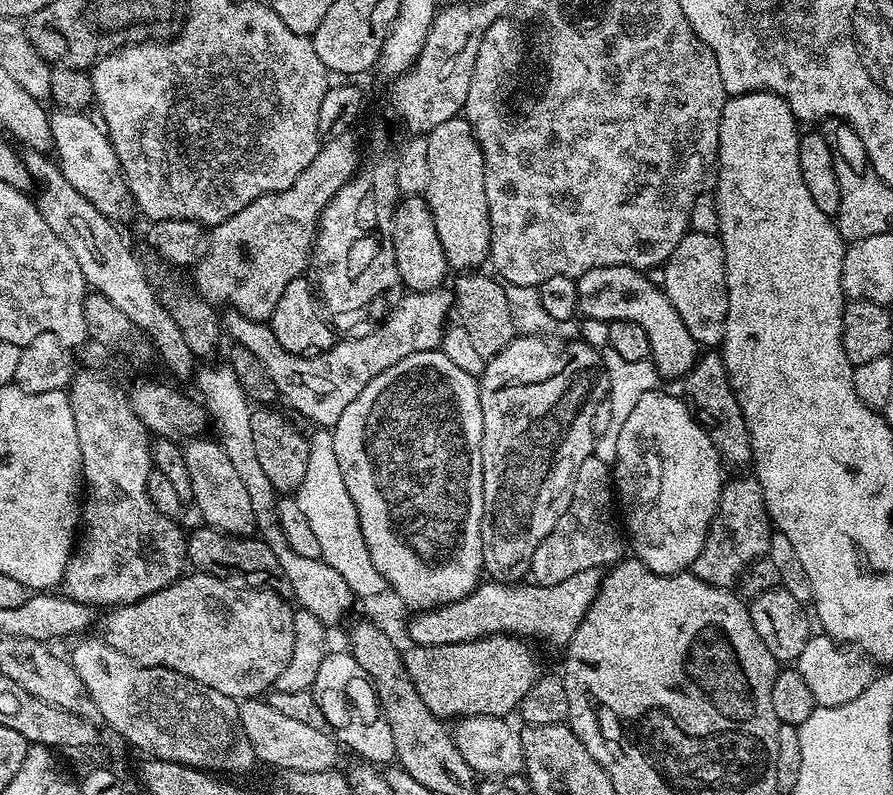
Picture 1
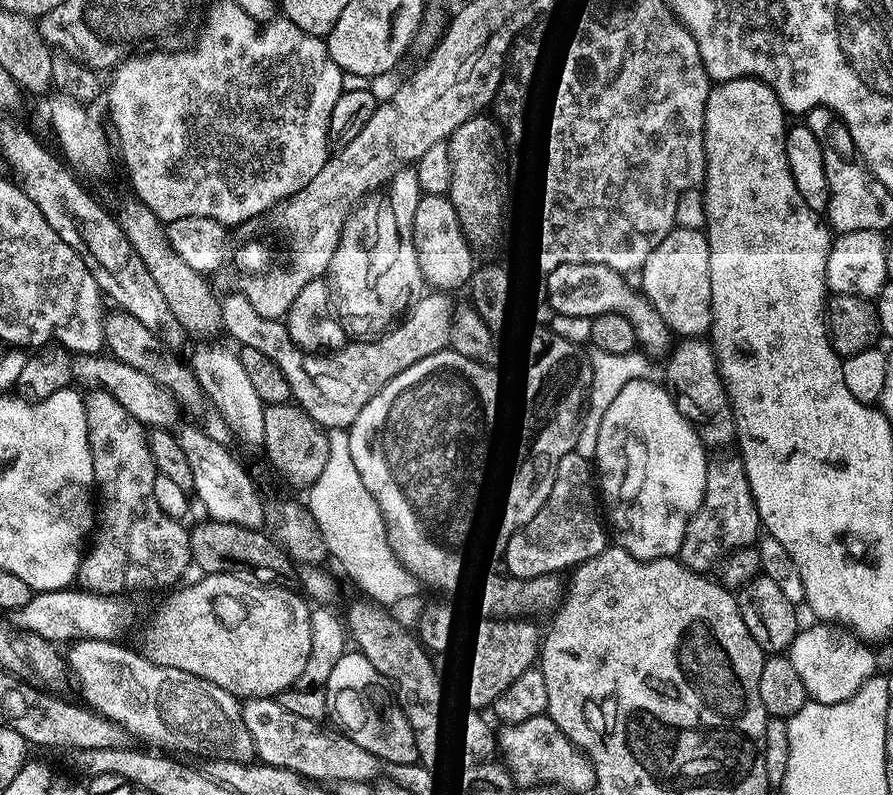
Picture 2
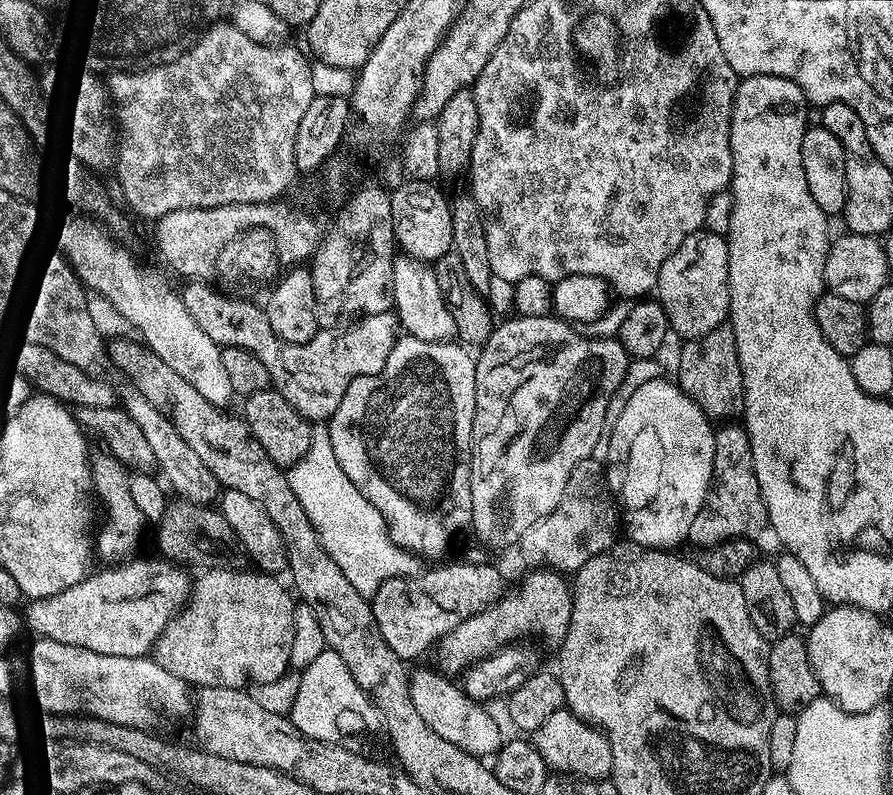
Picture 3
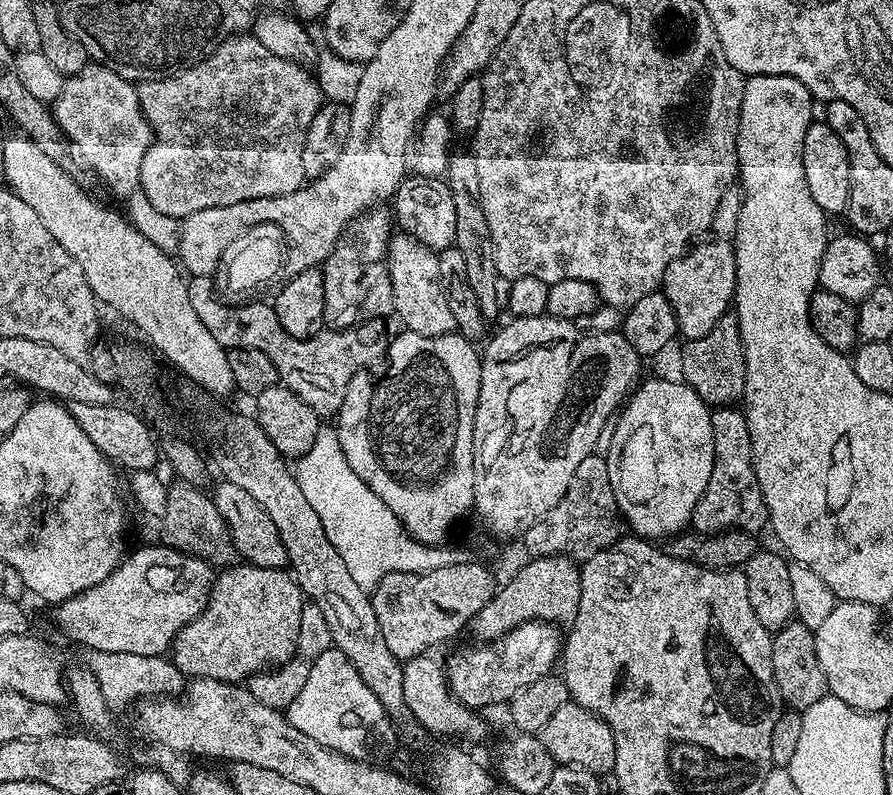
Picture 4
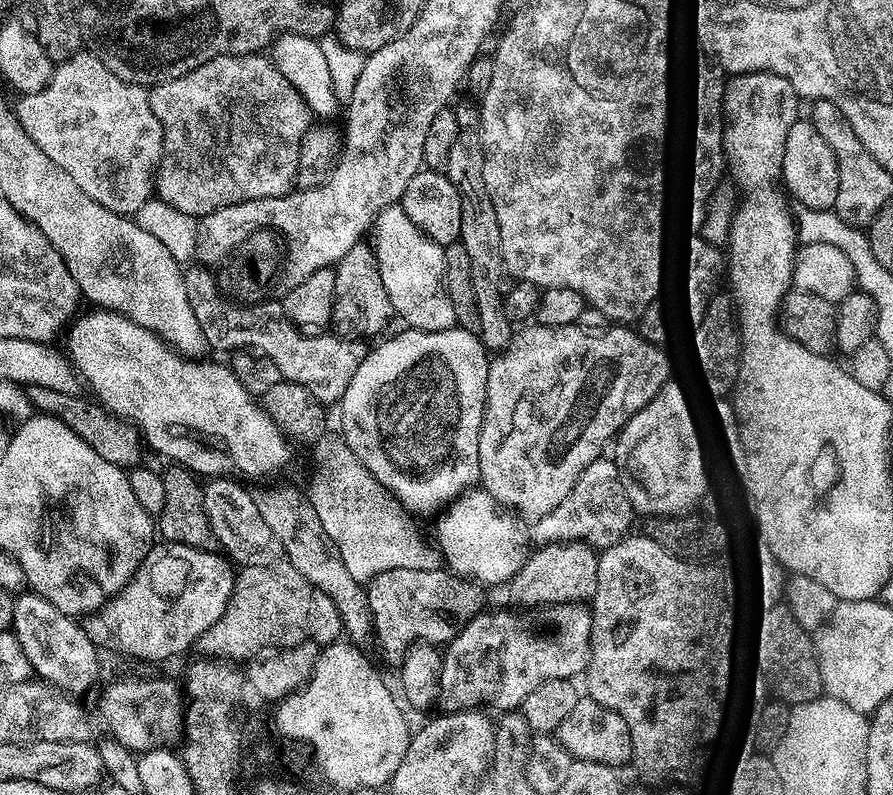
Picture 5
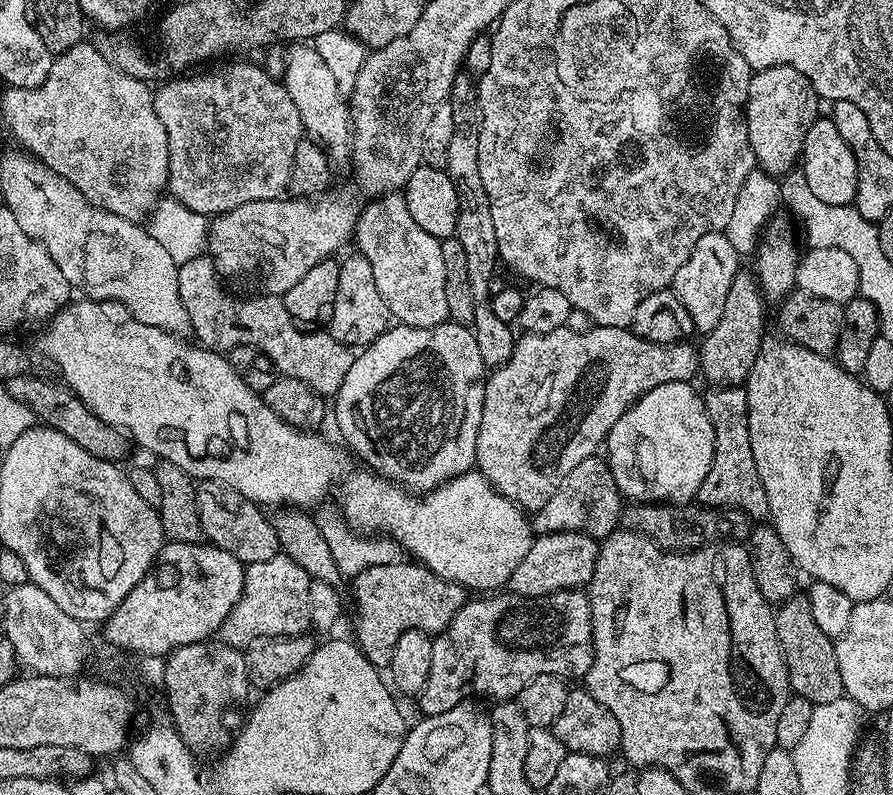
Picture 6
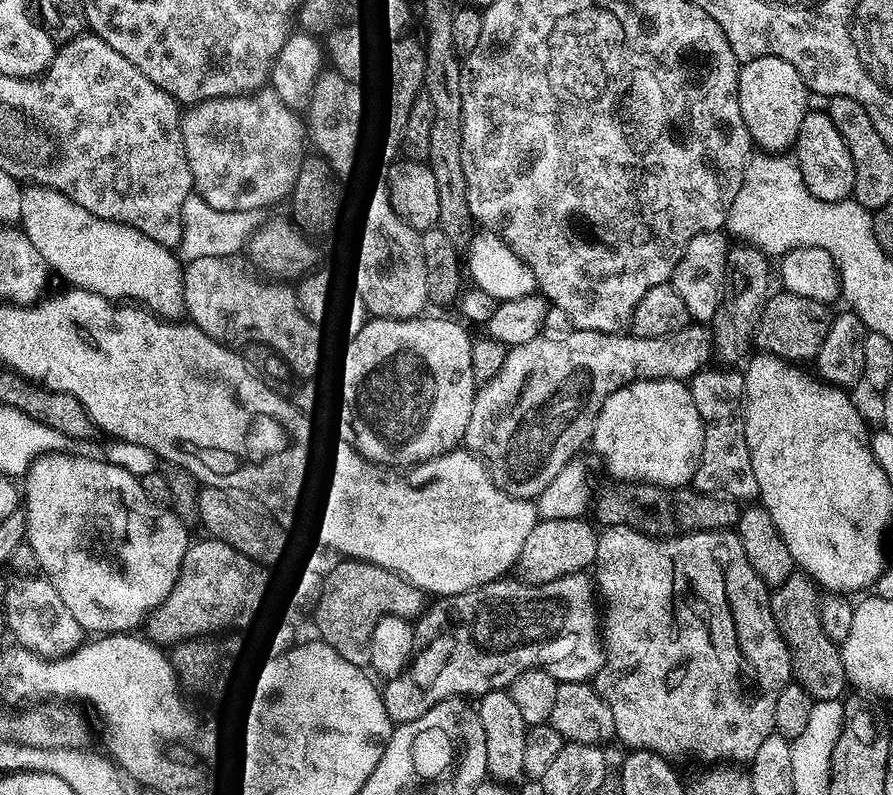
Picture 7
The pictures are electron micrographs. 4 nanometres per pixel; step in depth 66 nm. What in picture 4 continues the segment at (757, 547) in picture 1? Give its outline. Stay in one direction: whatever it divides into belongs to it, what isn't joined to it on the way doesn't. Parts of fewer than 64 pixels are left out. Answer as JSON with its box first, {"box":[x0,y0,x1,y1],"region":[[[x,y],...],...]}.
{"box":[690,406,769,534],"region":[[[720,406],[712,412],[714,466],[710,482],[694,510],[690,524],[697,533],[750,532],[760,534],[769,527],[768,507],[754,470],[750,430],[743,411],[736,406]]]}

